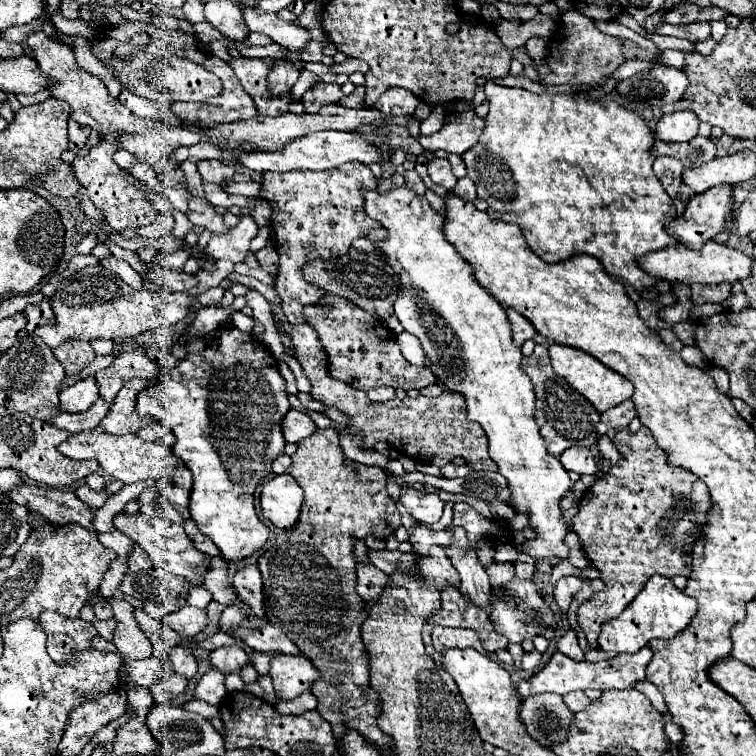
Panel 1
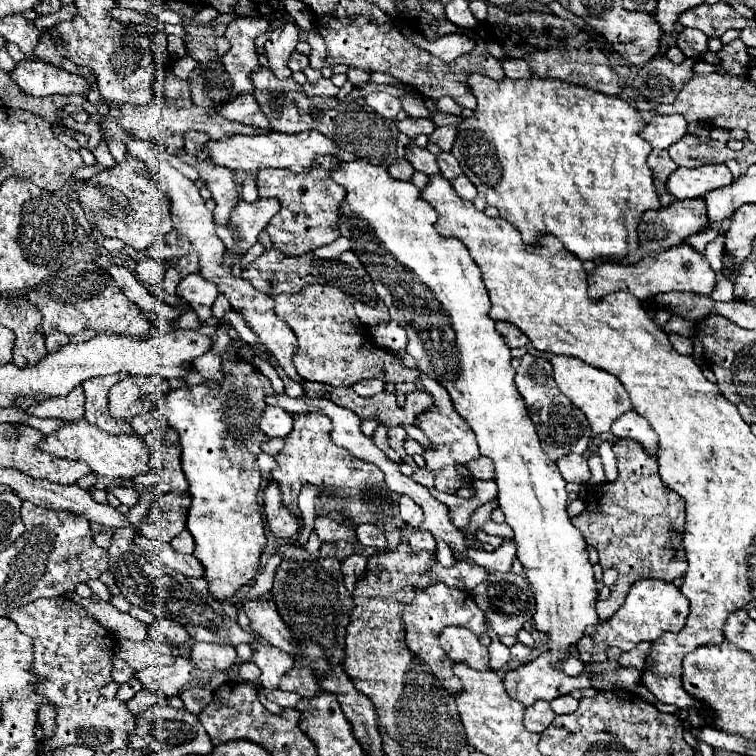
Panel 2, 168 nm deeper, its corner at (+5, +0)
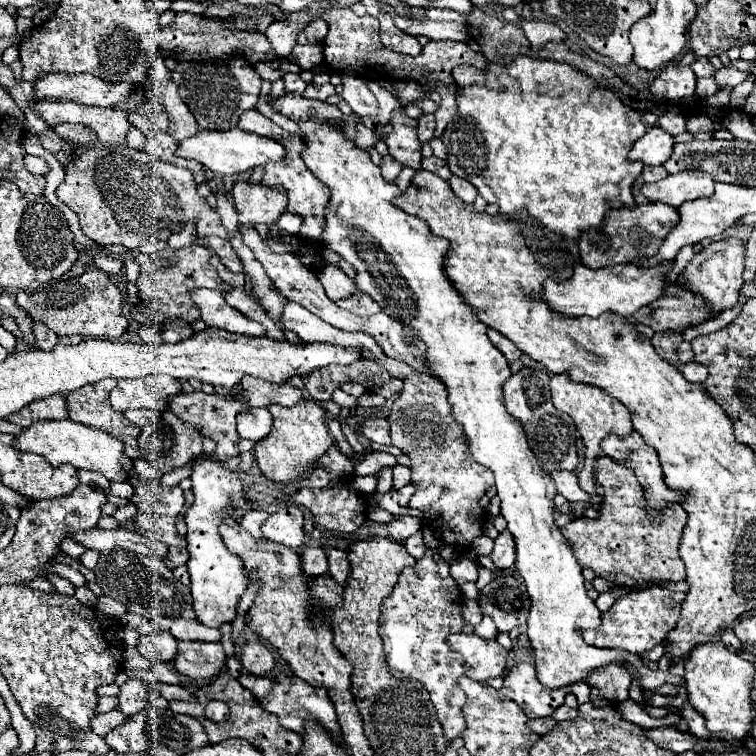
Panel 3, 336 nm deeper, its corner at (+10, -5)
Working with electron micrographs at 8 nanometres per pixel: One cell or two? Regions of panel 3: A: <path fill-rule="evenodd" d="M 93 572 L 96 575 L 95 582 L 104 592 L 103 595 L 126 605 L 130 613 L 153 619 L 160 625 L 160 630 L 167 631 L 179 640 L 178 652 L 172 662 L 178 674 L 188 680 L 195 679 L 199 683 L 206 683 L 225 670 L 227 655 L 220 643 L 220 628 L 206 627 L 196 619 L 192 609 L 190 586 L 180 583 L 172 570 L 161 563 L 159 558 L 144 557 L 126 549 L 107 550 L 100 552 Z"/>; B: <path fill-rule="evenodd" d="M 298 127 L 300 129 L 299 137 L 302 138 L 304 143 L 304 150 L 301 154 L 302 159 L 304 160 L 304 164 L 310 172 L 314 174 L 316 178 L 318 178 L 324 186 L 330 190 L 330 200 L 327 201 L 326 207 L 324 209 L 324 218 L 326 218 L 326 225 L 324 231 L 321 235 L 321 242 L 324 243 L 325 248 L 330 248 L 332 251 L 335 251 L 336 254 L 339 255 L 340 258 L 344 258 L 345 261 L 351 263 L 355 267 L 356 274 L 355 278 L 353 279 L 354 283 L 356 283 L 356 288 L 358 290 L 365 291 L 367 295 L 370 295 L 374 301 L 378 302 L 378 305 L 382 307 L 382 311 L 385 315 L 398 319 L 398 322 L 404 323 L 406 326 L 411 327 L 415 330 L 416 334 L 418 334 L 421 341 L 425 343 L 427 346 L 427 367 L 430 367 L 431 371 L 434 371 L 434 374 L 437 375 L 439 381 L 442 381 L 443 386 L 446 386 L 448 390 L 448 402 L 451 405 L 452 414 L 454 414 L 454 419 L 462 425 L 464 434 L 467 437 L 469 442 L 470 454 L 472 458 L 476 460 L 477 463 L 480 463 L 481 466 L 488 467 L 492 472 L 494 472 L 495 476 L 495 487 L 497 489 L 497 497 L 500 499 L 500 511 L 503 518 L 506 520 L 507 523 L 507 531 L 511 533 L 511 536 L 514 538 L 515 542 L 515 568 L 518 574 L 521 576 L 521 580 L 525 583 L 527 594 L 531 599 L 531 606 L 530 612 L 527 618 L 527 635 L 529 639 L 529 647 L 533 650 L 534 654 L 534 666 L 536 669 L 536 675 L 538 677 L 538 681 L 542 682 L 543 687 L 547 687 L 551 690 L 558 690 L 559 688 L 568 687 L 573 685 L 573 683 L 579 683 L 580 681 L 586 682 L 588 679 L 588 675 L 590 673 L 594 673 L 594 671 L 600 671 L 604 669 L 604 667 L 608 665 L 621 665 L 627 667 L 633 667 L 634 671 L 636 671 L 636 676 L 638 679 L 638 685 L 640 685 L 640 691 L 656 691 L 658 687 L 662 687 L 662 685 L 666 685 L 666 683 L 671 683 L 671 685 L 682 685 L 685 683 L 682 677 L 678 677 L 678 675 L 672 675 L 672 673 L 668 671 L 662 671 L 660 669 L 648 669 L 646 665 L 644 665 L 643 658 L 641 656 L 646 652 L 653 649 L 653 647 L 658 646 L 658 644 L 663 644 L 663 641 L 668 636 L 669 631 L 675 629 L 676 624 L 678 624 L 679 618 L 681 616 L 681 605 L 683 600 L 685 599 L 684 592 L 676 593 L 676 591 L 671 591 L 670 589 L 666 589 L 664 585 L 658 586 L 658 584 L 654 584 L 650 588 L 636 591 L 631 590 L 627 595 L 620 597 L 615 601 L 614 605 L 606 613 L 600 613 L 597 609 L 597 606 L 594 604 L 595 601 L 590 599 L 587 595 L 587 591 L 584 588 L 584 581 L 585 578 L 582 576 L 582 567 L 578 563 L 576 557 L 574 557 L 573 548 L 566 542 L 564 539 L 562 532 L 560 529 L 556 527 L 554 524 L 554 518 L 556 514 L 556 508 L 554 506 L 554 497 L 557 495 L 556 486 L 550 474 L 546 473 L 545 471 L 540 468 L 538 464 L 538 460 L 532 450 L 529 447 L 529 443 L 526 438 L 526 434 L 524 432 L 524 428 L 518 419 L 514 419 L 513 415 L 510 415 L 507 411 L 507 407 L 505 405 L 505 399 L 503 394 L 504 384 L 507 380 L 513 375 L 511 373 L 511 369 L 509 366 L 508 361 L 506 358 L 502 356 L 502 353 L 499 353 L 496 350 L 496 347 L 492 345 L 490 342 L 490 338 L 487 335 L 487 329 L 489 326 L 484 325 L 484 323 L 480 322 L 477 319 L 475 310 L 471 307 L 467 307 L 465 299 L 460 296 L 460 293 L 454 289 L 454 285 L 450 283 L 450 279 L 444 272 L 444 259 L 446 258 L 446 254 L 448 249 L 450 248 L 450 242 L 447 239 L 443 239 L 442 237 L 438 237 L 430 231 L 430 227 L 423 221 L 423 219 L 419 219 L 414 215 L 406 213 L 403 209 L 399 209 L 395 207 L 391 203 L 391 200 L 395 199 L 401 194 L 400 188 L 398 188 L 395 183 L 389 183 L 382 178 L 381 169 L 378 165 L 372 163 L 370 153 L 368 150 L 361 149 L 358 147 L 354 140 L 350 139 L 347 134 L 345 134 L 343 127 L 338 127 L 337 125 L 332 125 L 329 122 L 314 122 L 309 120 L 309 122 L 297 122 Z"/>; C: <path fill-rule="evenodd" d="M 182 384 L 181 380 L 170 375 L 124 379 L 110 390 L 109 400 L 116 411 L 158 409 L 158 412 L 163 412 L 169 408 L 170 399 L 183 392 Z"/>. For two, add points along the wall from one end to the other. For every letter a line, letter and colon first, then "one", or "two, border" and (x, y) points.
A: two, border (179, 641), (201, 640), (219, 642)
B: two, border (601, 614), (599, 624), (588, 629), (582, 637), (593, 646), (615, 647), (640, 656)
C: one

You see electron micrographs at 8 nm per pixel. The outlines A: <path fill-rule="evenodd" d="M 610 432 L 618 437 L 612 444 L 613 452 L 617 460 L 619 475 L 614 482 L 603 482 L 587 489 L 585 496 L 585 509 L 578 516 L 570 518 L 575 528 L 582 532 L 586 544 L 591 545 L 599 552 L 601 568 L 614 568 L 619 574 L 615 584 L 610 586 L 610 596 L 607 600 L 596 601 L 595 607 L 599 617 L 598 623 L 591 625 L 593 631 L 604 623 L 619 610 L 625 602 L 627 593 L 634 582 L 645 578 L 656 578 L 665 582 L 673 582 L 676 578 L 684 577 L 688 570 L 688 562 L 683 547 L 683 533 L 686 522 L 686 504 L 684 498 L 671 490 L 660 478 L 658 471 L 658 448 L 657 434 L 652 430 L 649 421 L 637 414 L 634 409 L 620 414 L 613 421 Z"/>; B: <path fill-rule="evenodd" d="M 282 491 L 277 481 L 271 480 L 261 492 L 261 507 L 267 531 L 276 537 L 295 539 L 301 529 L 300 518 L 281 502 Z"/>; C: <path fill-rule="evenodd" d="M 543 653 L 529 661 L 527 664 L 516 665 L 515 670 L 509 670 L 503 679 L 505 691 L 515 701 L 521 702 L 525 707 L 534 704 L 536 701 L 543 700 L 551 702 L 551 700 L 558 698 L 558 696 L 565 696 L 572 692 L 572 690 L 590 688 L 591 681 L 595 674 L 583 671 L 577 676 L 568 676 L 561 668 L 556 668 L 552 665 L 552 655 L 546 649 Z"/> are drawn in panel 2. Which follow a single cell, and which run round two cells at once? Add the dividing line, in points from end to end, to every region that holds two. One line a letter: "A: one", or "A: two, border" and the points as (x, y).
A: two, border (618, 438), (630, 437), (655, 455)
B: one
C: one

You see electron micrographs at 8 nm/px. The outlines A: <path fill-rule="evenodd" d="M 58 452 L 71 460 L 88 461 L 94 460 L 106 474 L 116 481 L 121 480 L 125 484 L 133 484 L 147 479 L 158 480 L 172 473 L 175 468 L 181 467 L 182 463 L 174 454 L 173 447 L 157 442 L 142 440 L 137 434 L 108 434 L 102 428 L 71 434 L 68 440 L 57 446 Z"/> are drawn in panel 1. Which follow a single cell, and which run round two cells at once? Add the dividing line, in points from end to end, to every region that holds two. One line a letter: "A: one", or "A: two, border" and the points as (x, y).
A: one

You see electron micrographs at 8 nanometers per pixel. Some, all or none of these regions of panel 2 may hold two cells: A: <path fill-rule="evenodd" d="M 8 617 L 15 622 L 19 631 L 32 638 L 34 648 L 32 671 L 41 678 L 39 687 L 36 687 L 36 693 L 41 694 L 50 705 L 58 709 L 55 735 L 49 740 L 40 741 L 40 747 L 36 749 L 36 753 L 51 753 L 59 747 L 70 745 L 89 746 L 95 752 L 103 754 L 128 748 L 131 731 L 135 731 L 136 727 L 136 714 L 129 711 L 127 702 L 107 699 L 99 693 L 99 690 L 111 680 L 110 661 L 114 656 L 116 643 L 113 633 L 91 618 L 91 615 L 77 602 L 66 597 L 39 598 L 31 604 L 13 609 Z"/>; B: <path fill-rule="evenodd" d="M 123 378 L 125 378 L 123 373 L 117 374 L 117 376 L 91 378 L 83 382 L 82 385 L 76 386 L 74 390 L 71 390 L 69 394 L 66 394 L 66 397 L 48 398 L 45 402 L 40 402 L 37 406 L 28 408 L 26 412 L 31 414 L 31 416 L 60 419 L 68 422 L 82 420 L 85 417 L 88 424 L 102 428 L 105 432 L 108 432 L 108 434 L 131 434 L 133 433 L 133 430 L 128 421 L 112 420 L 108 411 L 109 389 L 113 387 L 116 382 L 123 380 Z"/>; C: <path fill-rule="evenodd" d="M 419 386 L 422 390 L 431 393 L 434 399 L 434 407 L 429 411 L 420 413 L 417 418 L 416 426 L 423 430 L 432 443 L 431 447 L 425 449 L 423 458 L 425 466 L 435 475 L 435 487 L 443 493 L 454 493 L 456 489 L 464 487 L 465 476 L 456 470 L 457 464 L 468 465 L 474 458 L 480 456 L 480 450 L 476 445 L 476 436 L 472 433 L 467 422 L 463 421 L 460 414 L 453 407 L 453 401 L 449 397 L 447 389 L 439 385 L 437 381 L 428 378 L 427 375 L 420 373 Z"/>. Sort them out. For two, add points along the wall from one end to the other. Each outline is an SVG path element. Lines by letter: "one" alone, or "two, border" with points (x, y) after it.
A: one
B: two, border (82, 385), (85, 396), (84, 416)
C: one

